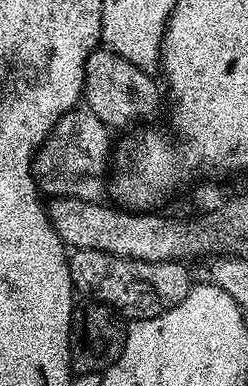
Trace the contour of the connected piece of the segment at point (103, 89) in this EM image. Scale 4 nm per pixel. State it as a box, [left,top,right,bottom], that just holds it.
[84,50,163,129]

